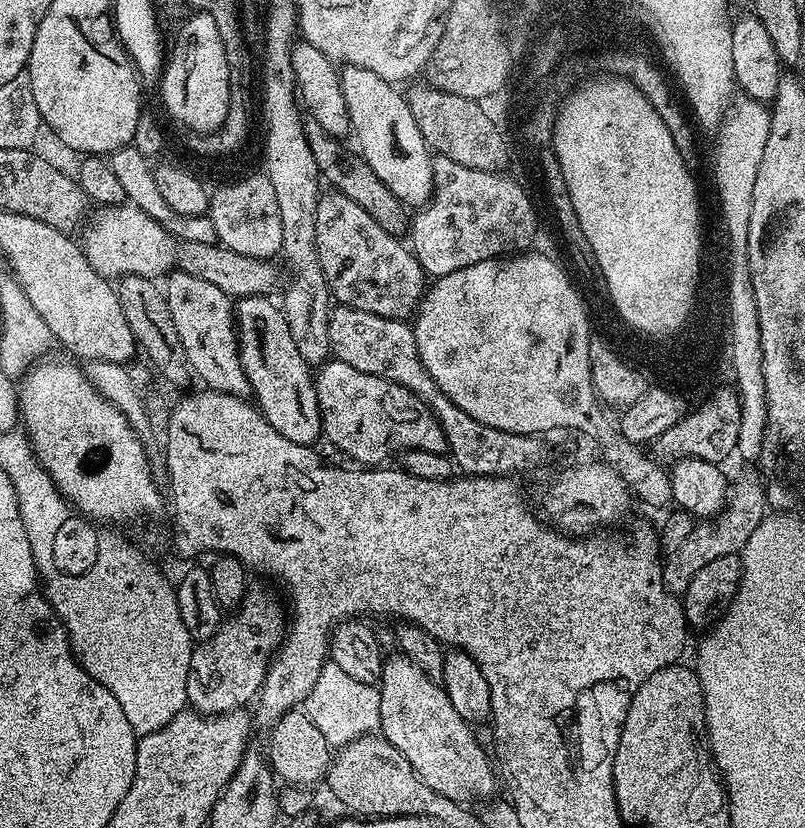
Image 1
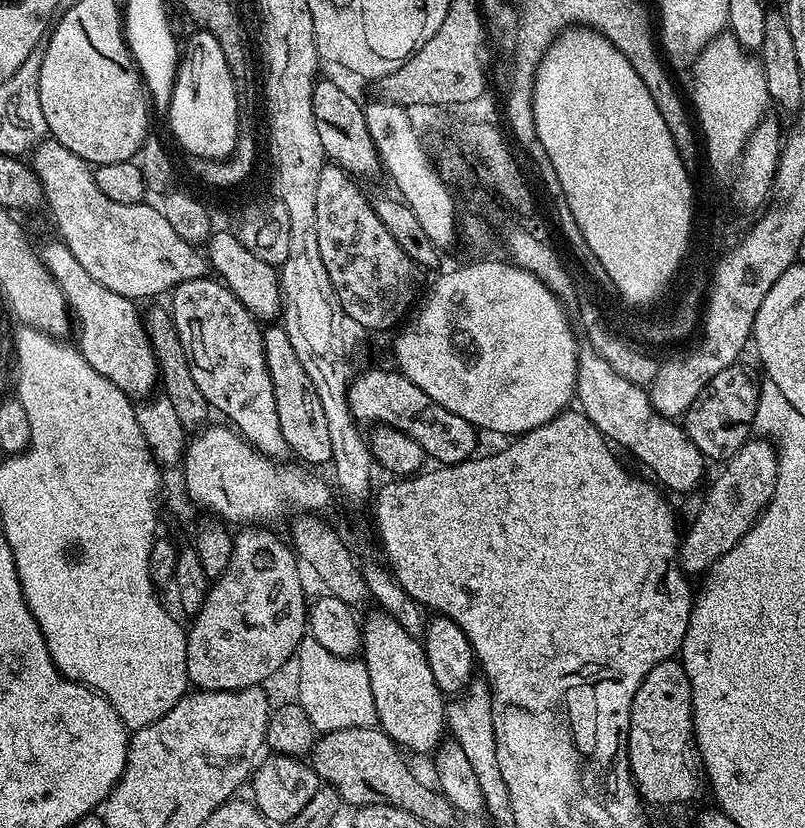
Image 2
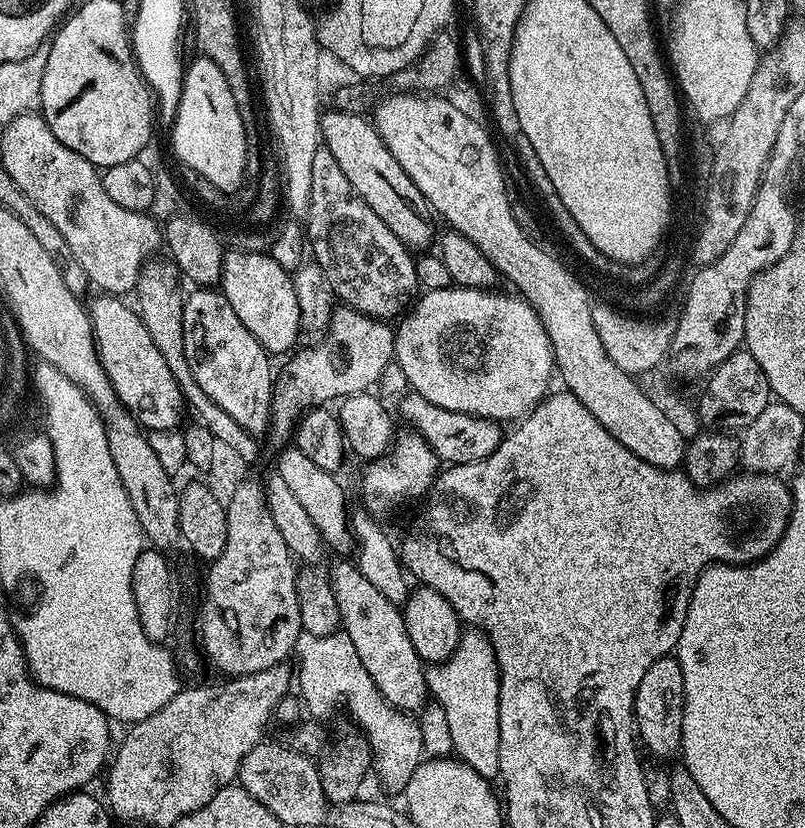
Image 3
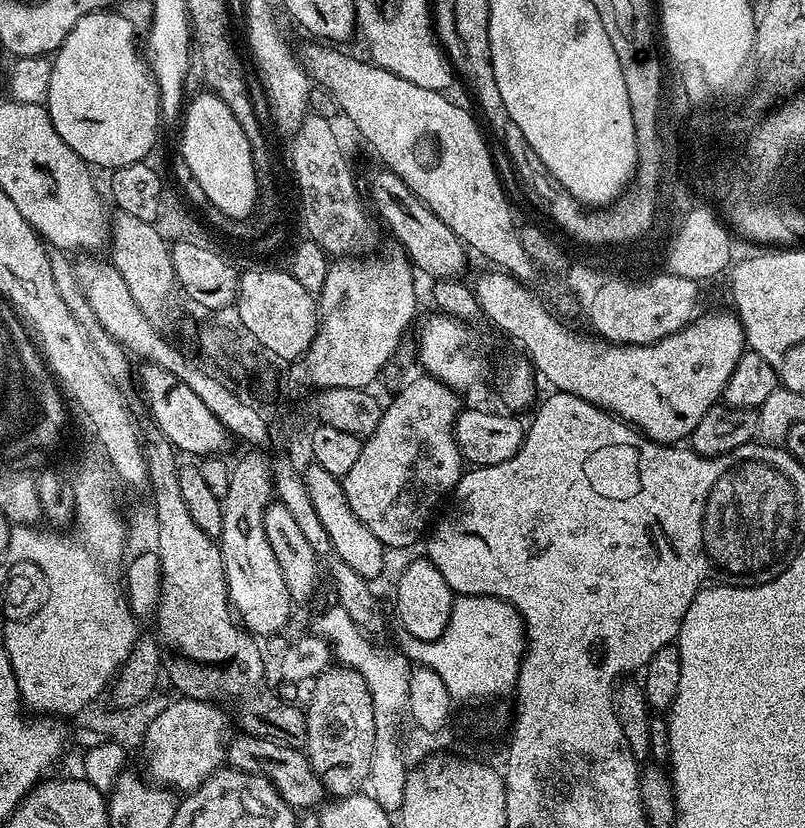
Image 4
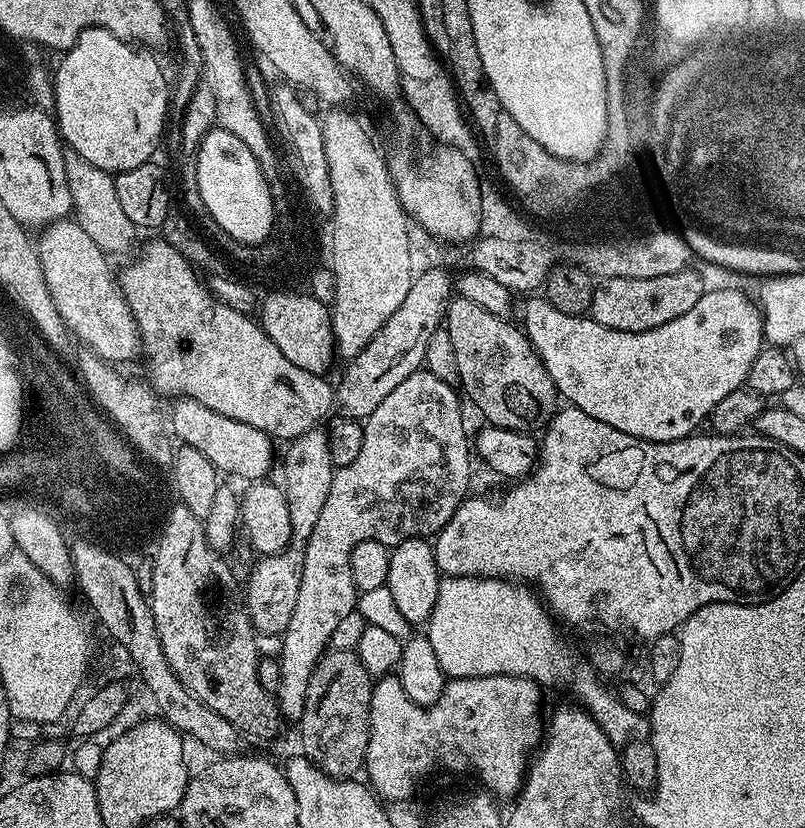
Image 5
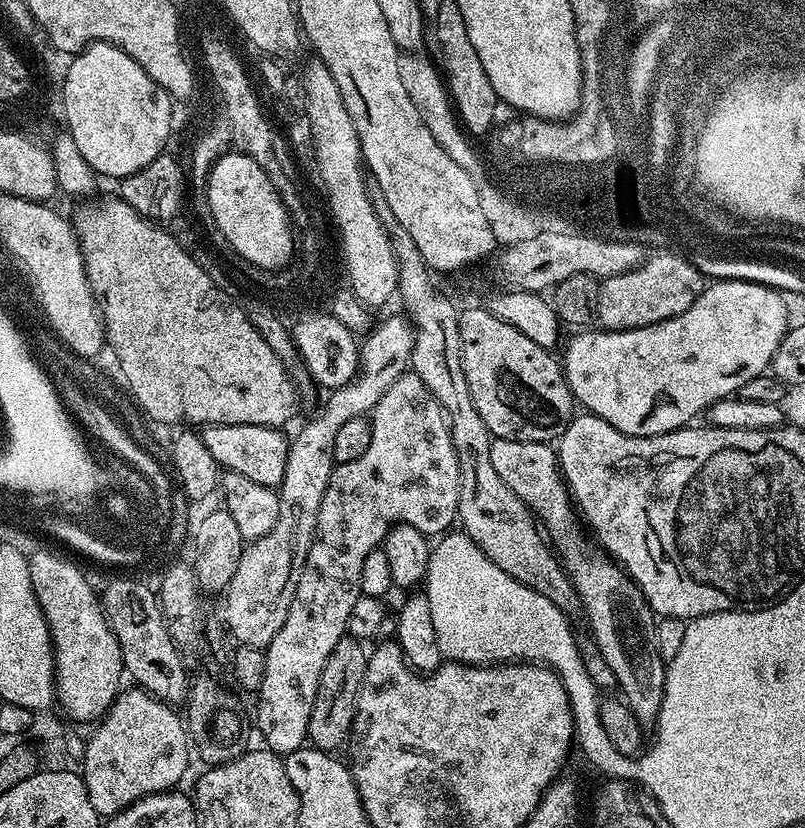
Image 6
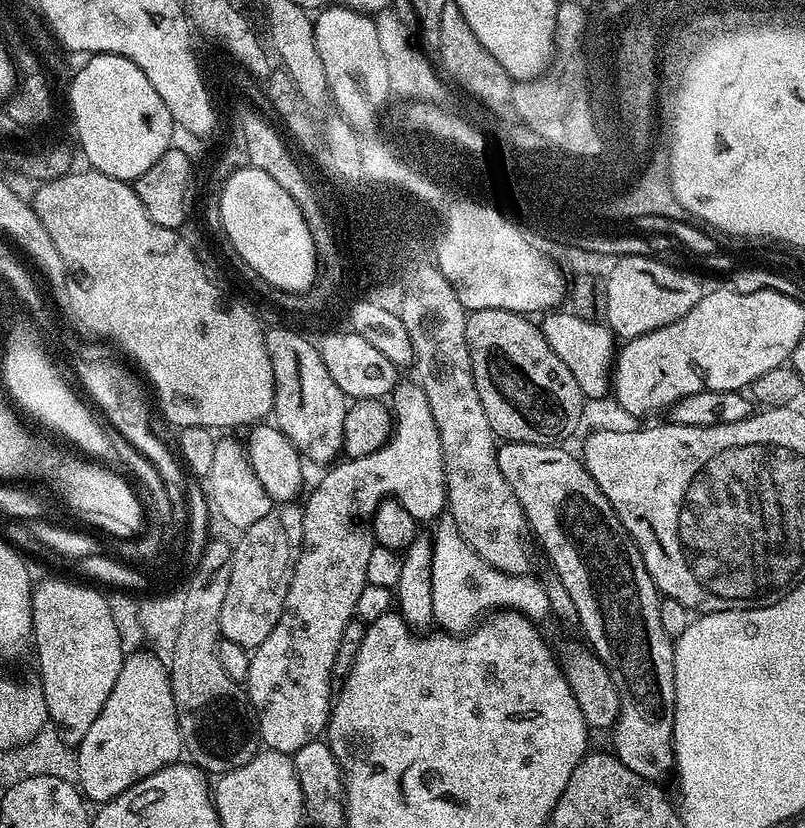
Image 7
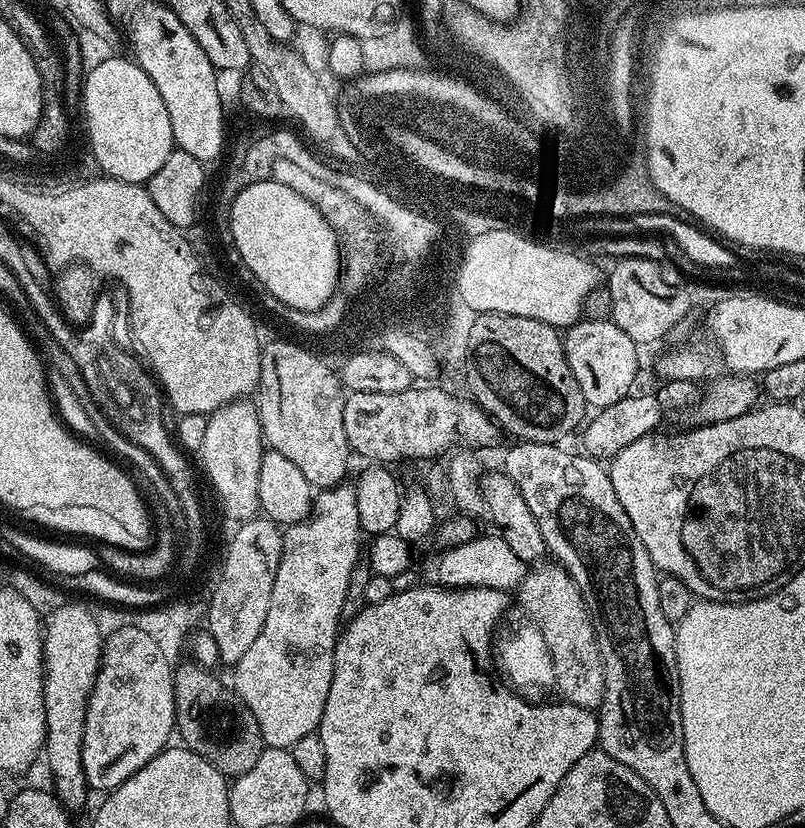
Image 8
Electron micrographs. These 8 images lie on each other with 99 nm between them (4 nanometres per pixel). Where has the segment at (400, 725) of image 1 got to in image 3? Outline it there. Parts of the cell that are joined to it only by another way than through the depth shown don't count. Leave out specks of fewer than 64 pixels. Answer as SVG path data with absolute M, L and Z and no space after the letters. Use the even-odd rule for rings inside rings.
M336 558L330 571L334 598L338 602L338 614L342 630L354 642L366 674L378 686L388 704L403 712L419 711L427 701L429 691L424 677L425 663L414 650L410 634L406 634L403 611L390 598L384 597L348 558Z

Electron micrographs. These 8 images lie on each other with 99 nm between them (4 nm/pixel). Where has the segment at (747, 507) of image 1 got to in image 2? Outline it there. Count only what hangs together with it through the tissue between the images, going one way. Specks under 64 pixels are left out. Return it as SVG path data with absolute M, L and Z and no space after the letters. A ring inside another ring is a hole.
M749 438L746 443L743 444L741 448L735 452L733 456L728 459L728 461L723 465L724 473L717 478L712 484L712 489L707 490L702 502L702 512L699 514L698 518L694 519L692 524L687 525L686 531L683 533L682 539L680 541L680 546L678 549L678 563L681 568L684 569L685 573L693 574L692 572L703 573L705 570L712 567L715 564L716 559L718 559L722 554L729 552L733 546L741 540L751 530L754 521L759 517L760 513L768 507L768 504L772 501L772 495L774 494L774 486L776 485L776 457L777 450L773 445L772 440L767 438Z

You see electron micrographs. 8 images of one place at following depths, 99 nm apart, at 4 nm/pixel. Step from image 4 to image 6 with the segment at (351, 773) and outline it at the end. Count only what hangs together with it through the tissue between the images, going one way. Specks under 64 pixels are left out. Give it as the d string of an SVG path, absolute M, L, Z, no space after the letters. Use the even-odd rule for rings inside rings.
M345 636L334 646L326 660L319 679L318 694L314 698L314 710L310 714L308 740L311 747L321 748L324 752L335 753L349 743L352 723L356 717L356 707L360 697L362 678L368 665L368 652L365 645L352 637Z

